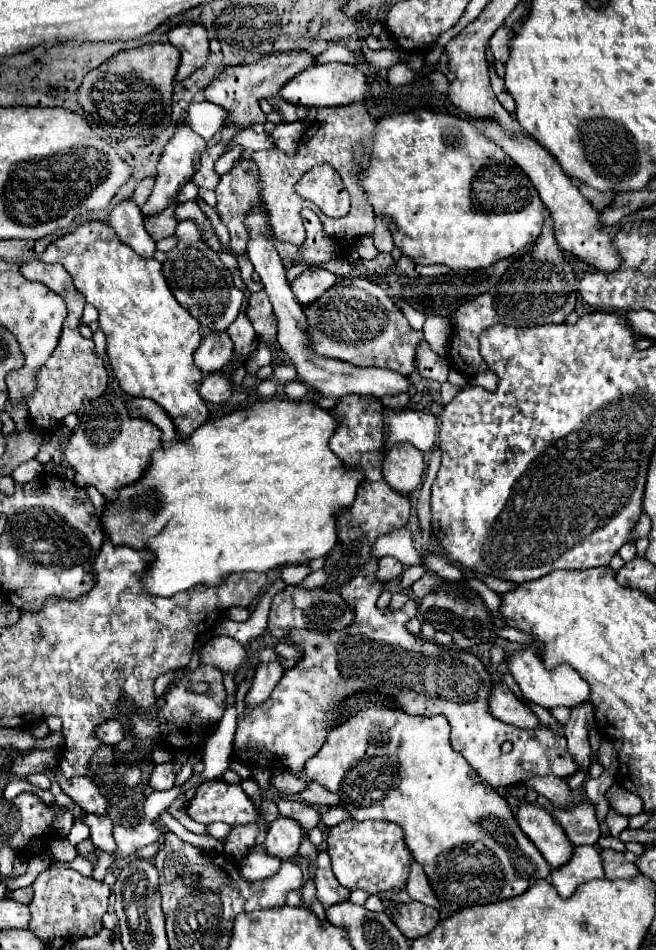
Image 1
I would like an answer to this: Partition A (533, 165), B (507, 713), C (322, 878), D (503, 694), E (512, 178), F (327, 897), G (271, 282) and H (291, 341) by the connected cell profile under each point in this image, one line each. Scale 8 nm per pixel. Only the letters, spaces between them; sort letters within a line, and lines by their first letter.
A
B D
C F
E
G H

